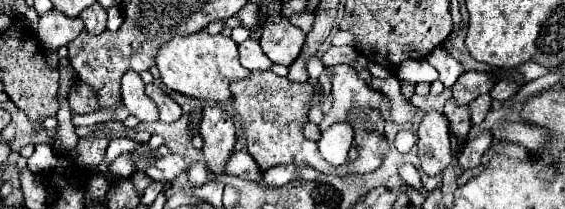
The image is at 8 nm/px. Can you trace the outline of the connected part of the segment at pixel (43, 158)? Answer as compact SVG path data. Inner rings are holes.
M38 144L36 152L28 158L28 170L32 174L42 174L48 168L56 166L56 152L50 144Z

